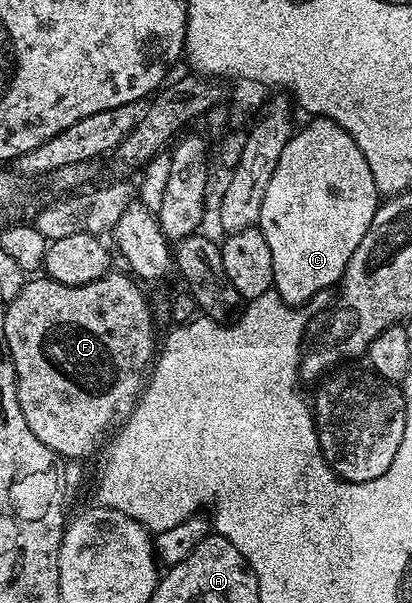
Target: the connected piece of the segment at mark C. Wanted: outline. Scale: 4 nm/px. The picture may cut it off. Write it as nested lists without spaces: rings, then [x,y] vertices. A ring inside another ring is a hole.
[[[315,116],[310,121],[308,126],[303,126],[300,130],[298,127],[285,144],[285,152],[281,152],[281,160],[277,160],[277,168],[273,168],[269,188],[265,188],[265,200],[261,200],[261,216],[257,223],[257,229],[265,236],[265,244],[269,244],[269,252],[273,255],[273,280],[275,281],[273,289],[282,302],[287,303],[288,306],[298,307],[307,304],[303,302],[309,301],[314,294],[319,294],[330,286],[332,289],[343,277],[353,252],[357,252],[357,244],[361,244],[365,232],[371,227],[371,221],[381,201],[379,189],[373,180],[373,172],[369,172],[369,163],[365,161],[365,156],[361,156],[361,148],[357,148],[357,140],[353,140],[353,136],[349,136],[349,132],[345,132],[345,128],[338,126],[332,118]]]

